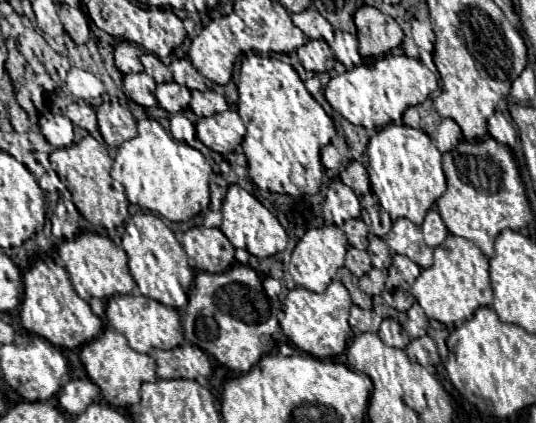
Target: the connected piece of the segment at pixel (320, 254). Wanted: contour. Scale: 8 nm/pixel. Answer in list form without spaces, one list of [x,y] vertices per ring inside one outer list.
[[[326,225],[326,227],[320,227],[320,229],[306,231],[306,235],[298,241],[298,245],[292,251],[292,261],[290,261],[292,279],[302,289],[322,293],[330,285],[330,281],[336,279],[338,269],[344,265],[346,249],[348,249],[346,235],[336,225]]]

